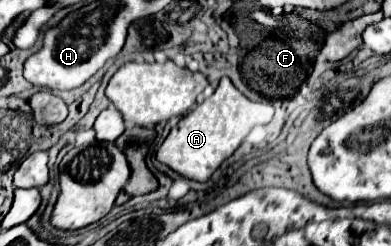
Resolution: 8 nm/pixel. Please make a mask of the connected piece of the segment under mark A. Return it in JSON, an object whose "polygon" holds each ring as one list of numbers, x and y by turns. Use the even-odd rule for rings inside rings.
{"polygon":[[223,77,215,93,189,111,181,121,171,129,159,151,155,153,157,161,193,181,207,181,213,171,241,145,245,135,259,123,267,123,273,117,273,107,247,99,229,77]]}

